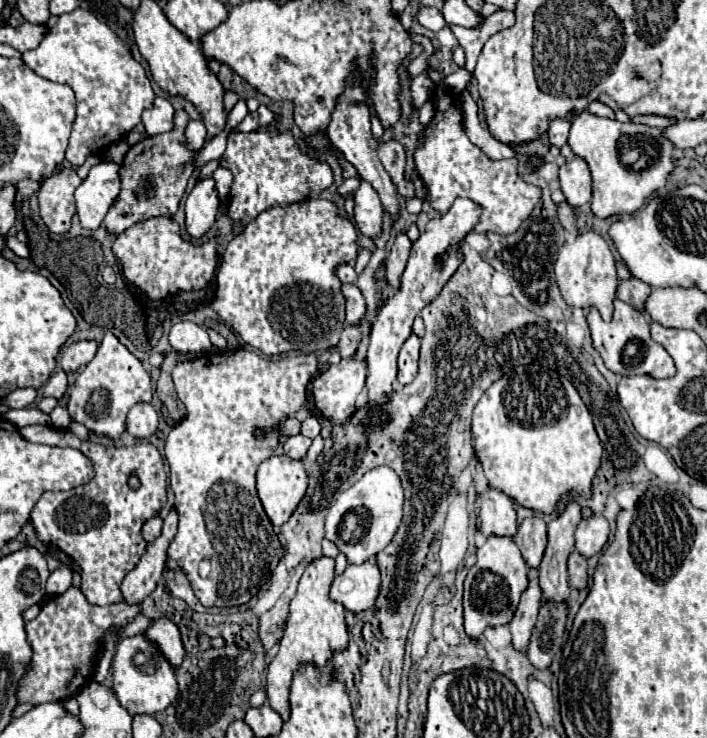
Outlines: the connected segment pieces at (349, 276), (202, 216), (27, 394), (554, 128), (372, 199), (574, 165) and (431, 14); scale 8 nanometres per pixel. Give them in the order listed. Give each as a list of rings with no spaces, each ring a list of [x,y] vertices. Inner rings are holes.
[[[340,264],[340,266],[336,268],[336,274],[338,274],[338,278],[340,278],[342,284],[344,284],[344,282],[354,284],[354,282],[356,282],[356,270],[354,270],[352,264]]]
[[[202,178],[196,182],[186,198],[186,230],[190,236],[200,238],[210,230],[218,212],[218,192],[214,178]]]
[[[34,388],[16,390],[4,398],[4,404],[8,404],[10,408],[26,408],[26,406],[32,406],[34,402],[36,402],[36,390]]]
[[[554,118],[550,122],[550,128],[548,128],[548,138],[550,138],[550,144],[554,146],[564,146],[566,140],[568,140],[568,120],[566,118]]]
[[[360,180],[360,188],[354,194],[354,218],[364,236],[374,238],[380,234],[384,210],[378,192],[366,180]]]
[[[578,156],[560,166],[560,186],[566,196],[566,202],[574,208],[588,204],[592,198],[592,180],[590,170],[584,160]]]
[[[420,8],[420,12],[418,12],[416,18],[418,18],[418,22],[424,28],[428,28],[432,32],[438,32],[438,30],[442,30],[446,26],[446,20],[444,20],[442,12],[436,10],[436,8]]]

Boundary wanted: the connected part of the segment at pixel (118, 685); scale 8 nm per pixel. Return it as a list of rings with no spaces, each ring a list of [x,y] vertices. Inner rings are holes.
[[[146,634],[120,638],[116,642],[116,652],[112,660],[112,676],[114,676],[114,694],[118,702],[132,716],[162,712],[178,696],[178,680],[176,680],[172,664],[164,658],[160,648],[146,638]]]

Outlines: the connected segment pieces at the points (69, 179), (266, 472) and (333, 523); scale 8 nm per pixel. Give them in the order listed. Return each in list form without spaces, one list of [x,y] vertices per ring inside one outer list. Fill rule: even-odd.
[[[64,168],[42,182],[38,190],[40,216],[50,232],[66,234],[72,226],[72,216],[76,214],[74,190],[80,186],[80,178],[74,168]]]
[[[280,454],[280,456],[270,456],[268,460],[264,460],[258,466],[258,472],[256,472],[258,496],[260,496],[260,502],[262,502],[268,518],[270,518],[270,522],[276,528],[282,526],[292,516],[294,508],[298,506],[300,498],[306,492],[306,486],[308,486],[308,476],[306,476],[304,464],[300,460],[292,460],[292,458],[284,456],[284,454]]]
[[[376,466],[368,470],[354,486],[344,490],[334,502],[326,518],[326,538],[346,554],[348,562],[362,564],[370,556],[376,556],[380,550],[384,550],[384,546],[392,540],[402,520],[402,504],[404,490],[396,472],[388,466]],[[348,514],[356,516],[356,520],[350,522]]]

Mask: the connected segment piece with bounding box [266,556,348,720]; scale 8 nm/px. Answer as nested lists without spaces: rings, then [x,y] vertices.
[[[320,556],[308,564],[304,576],[300,578],[298,592],[290,602],[290,616],[286,620],[278,654],[266,668],[268,702],[276,712],[280,712],[282,720],[288,720],[288,690],[292,682],[292,672],[298,668],[298,664],[312,662],[316,666],[326,666],[326,660],[334,654],[334,650],[344,650],[348,644],[344,606],[330,598],[332,580],[334,580],[334,558]]]

